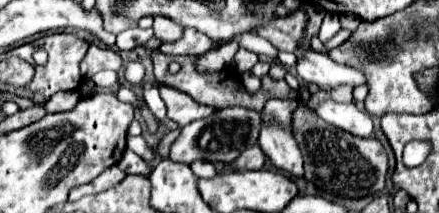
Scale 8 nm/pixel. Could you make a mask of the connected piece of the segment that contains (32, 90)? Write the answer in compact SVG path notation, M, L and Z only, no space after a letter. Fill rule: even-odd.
M73 33L45 35L45 37L39 37L39 39L35 41L35 45L33 45L33 43L23 45L23 59L35 67L35 77L33 77L33 81L31 81L27 87L23 87L23 97L29 97L29 99L33 99L33 103L41 105L43 101L47 101L49 97L53 97L53 95L59 93L59 91L75 91L75 89L81 85L79 63L81 63L81 59L85 57L87 49L89 49L89 43L87 43L85 39L79 39L79 37L73 35ZM43 43L45 43L45 51L47 51L49 57L47 57L47 63L45 63L45 65L37 65L31 55L33 55L33 51L35 51L37 47L43 47Z

